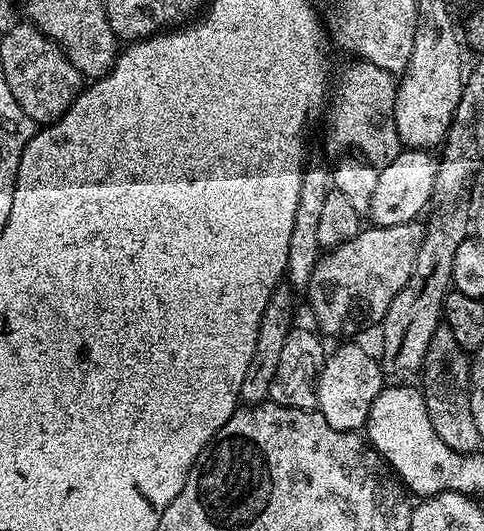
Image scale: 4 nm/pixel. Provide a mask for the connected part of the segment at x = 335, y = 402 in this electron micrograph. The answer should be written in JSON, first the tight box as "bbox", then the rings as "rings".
{"bbox":[316,341,387,432],"rings":[[[345,341],[342,347],[328,352],[325,364],[317,378],[316,410],[336,431],[360,432],[371,413],[375,397],[379,397],[381,388],[386,386],[387,379],[381,372],[382,364],[369,354],[363,353],[355,341]]]}

